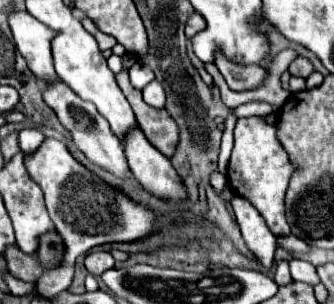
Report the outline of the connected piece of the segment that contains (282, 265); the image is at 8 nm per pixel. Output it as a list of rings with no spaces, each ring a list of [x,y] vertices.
[[[279,262],[277,266],[275,266],[275,282],[279,284],[279,286],[283,286],[283,284],[291,284],[293,282],[293,278],[291,278],[291,272],[289,272],[289,262]]]

